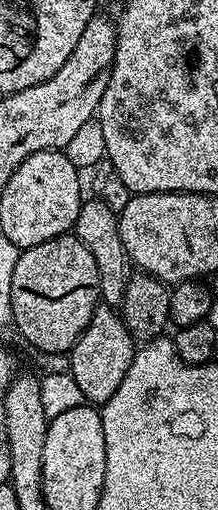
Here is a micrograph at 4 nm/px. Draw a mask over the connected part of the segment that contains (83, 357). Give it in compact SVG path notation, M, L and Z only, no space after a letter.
M99 305L92 313L92 321L88 321L84 333L80 333L76 345L68 352L70 375L87 404L107 403L112 393L120 389L120 381L124 381L124 373L128 373L128 365L132 365L135 350L136 340L123 323L121 314L113 306Z

